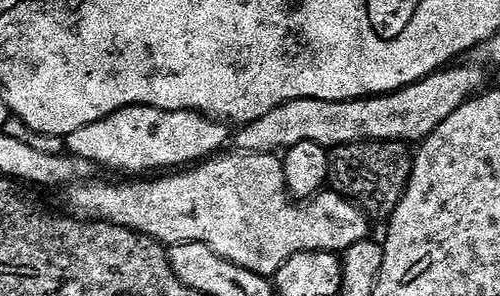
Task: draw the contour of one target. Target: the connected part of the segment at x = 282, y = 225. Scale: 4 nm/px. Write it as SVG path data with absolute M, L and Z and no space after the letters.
M220 153L199 165L172 173L169 179L152 177L149 183L112 183L107 187L101 181L77 183L67 188L68 211L73 219L113 223L148 235L157 243L201 243L220 259L230 261L242 269L250 269L265 277L275 276L277 269L294 253L307 251L334 251L343 253L347 247L369 238L370 220L360 208L331 189L321 190L307 201L294 201L284 180L284 164L274 155L245 155Z

